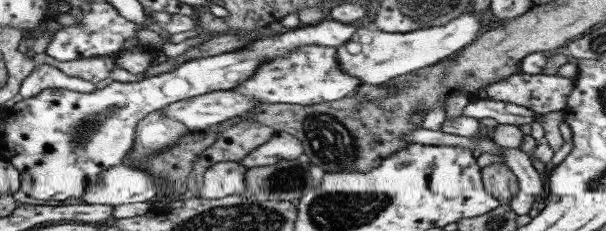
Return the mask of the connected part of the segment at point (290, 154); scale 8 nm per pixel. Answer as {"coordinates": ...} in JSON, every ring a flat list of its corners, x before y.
{"coordinates":[[288,132,277,133,272,139,241,160,244,167,264,167,276,165,279,161,295,161,305,153,304,146,298,137]]}

